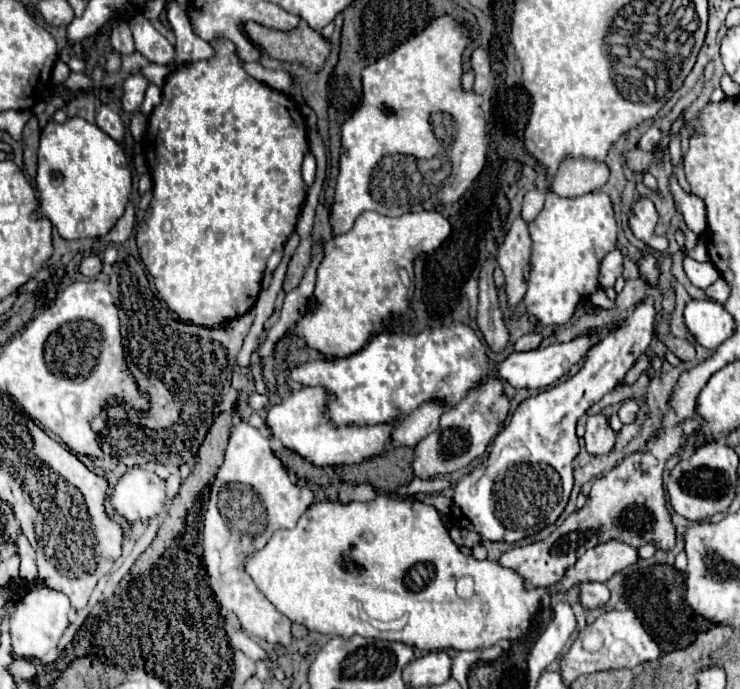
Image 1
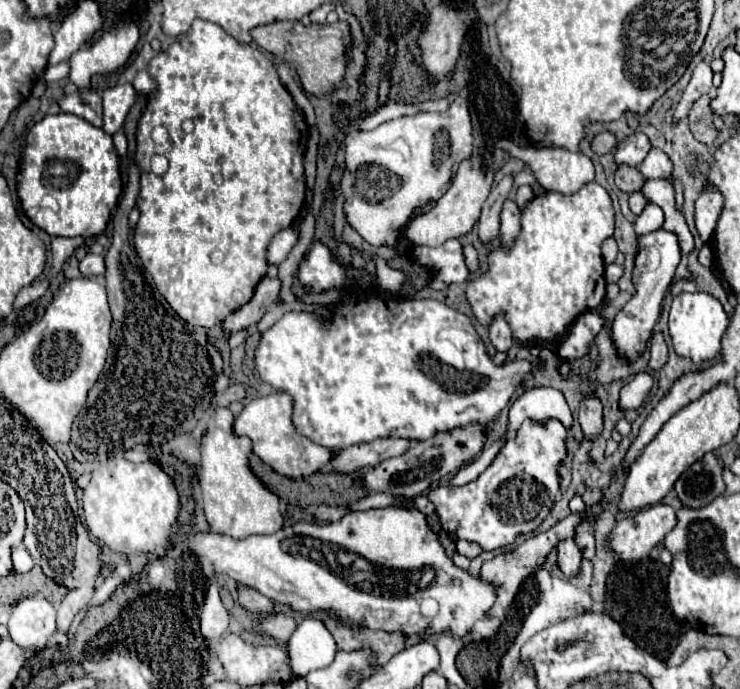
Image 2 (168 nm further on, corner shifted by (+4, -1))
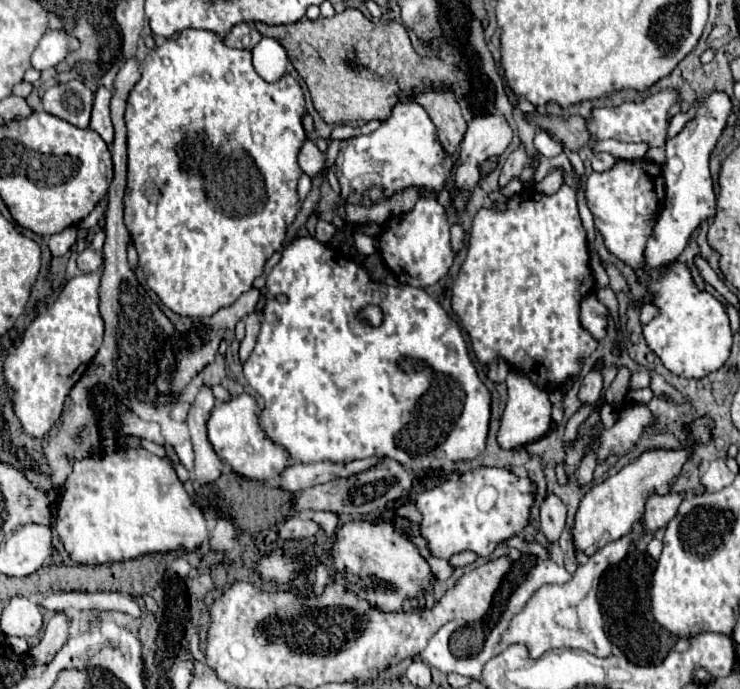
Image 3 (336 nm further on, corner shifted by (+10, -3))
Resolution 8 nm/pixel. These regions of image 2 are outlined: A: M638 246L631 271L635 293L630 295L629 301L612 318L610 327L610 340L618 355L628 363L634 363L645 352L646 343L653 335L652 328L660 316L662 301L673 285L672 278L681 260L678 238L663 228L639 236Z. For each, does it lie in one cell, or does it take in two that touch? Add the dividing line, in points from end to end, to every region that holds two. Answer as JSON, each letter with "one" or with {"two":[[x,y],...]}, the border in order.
{"A":"one"}

